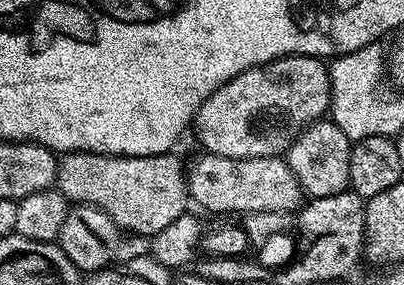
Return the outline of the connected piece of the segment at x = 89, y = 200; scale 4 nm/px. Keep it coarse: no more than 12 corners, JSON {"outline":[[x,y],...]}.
{"outline":[[169,152],[62,154],[54,186],[132,236],[162,232],[190,202]]}

